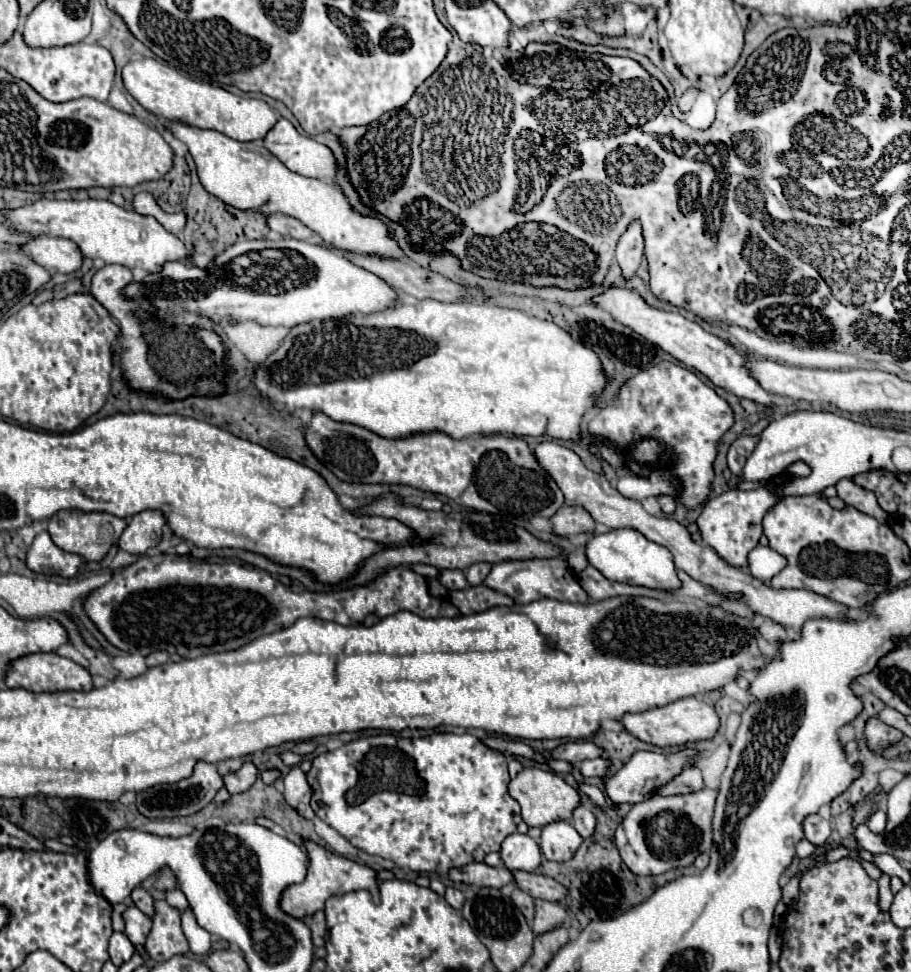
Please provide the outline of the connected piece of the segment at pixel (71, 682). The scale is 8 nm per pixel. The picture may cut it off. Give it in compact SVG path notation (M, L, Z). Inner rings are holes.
M33 654L33 656L23 656L15 662L11 662L11 668L5 678L7 688L25 688L29 692L65 692L65 690L75 690L75 692L89 692L93 688L91 674L75 664L69 658L63 658L59 654Z

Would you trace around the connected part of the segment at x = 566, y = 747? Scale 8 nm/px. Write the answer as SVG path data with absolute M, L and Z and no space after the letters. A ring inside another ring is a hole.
M571 740L571 742L563 742L559 744L555 750L551 750L551 758L555 760L567 760L571 764L581 764L583 760L589 758L599 758L603 754L603 750L599 750L599 746L595 746L591 740Z

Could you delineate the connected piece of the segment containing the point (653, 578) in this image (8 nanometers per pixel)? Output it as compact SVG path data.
M617 528L605 534L593 534L585 544L585 556L591 566L595 566L605 578L611 578L615 582L627 582L635 586L641 584L647 588L661 588L661 590L673 590L681 586L673 566L671 552L665 546L647 540L635 528Z

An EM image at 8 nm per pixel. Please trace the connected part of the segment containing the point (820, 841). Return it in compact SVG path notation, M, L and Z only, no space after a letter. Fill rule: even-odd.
M819 814L807 816L803 822L803 828L805 828L805 838L815 846L823 846L831 834L831 824L823 820Z

